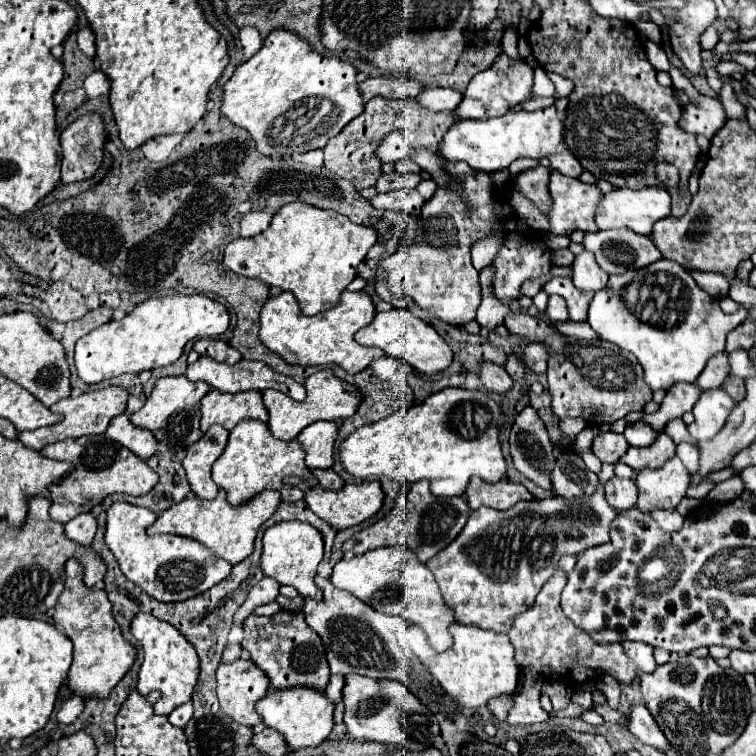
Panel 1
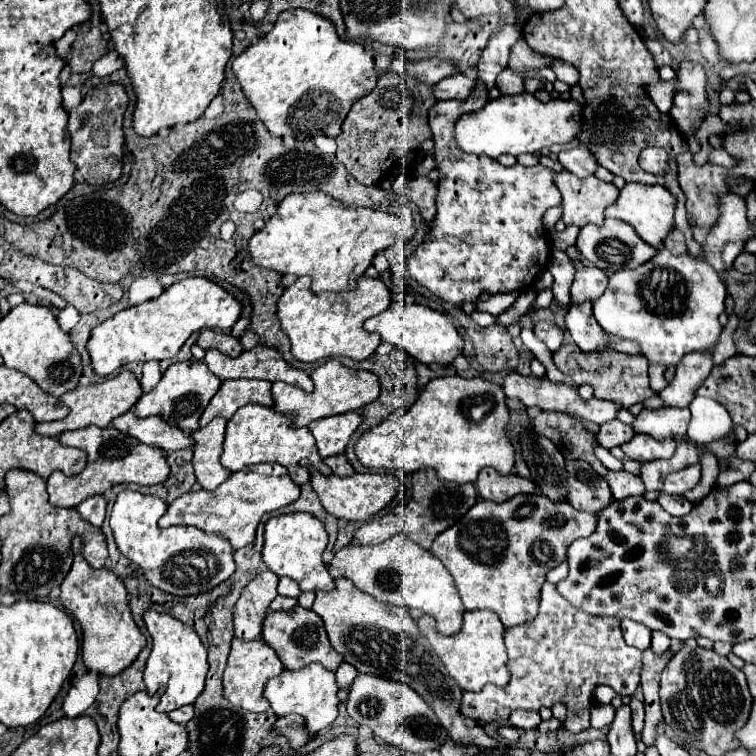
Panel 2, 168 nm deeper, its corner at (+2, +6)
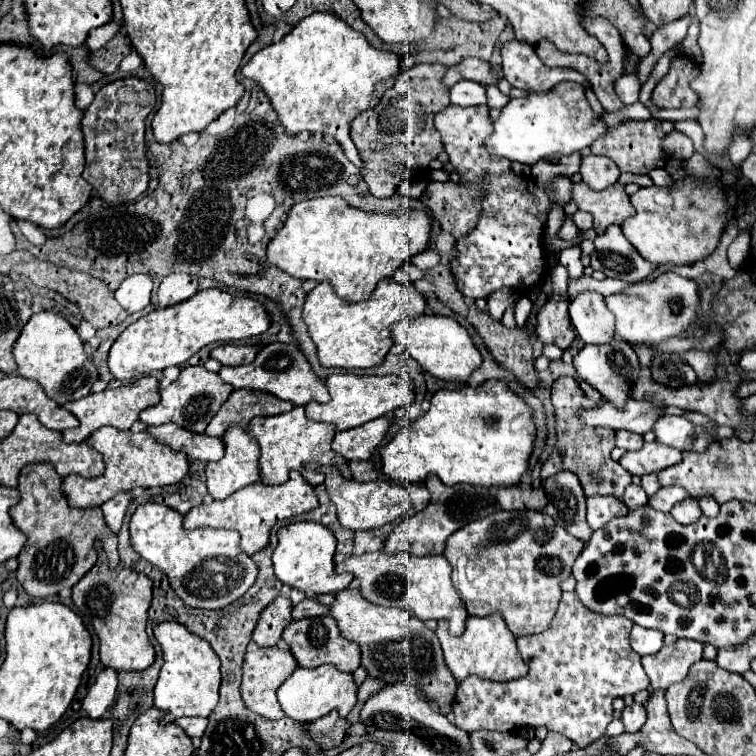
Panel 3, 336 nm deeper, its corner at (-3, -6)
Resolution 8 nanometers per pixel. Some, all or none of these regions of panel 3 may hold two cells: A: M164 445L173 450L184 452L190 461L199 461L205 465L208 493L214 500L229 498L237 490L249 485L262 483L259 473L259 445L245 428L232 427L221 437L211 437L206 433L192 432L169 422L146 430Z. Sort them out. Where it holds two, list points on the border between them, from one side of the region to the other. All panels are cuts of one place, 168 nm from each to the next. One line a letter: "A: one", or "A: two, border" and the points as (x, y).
A: two, border (221, 437), (225, 447), (224, 454), (219, 459), (208, 461), (204, 464)

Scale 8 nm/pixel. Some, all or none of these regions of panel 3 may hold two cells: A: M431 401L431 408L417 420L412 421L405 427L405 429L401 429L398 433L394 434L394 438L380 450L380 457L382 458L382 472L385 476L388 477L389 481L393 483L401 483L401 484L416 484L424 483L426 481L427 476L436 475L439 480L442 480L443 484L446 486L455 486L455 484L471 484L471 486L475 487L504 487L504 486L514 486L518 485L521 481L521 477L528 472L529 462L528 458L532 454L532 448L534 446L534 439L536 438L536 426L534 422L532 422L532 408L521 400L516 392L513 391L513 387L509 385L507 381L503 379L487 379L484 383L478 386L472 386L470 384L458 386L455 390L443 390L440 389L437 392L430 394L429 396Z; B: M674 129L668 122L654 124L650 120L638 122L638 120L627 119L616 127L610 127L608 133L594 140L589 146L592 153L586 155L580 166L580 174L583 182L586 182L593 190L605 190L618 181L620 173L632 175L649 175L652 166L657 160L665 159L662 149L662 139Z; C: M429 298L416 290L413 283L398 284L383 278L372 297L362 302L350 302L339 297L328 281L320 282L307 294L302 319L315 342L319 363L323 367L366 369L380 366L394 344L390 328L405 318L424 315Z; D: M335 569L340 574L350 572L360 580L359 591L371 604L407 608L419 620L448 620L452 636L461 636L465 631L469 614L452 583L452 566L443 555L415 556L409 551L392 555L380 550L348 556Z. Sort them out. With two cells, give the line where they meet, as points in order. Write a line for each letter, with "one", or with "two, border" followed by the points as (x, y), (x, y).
A: one
B: two, border (592, 153), (608, 156), (618, 166), (620, 172)
C: one
D: one

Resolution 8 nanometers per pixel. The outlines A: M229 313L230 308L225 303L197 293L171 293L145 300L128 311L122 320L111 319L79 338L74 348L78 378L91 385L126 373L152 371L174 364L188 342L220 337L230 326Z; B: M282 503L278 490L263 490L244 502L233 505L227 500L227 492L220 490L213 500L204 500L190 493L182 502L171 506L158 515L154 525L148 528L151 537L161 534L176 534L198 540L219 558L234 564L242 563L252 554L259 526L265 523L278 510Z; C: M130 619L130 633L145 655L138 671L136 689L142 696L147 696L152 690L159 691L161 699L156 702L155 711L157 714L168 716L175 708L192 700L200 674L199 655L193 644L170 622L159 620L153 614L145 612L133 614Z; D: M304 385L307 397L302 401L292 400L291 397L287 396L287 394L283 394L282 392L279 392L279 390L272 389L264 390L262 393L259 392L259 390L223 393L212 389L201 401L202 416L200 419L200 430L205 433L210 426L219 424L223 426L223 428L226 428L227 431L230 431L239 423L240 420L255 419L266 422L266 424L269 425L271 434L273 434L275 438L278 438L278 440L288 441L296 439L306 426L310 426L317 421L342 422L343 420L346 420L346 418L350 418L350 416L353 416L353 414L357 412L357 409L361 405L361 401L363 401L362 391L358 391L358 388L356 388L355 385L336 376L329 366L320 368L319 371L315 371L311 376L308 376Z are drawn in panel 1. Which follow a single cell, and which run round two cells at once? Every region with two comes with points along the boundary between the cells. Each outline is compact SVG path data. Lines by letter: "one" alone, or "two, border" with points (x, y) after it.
A: one
B: one
C: one
D: two, border (262, 393), (262, 402), (268, 413), (266, 423)

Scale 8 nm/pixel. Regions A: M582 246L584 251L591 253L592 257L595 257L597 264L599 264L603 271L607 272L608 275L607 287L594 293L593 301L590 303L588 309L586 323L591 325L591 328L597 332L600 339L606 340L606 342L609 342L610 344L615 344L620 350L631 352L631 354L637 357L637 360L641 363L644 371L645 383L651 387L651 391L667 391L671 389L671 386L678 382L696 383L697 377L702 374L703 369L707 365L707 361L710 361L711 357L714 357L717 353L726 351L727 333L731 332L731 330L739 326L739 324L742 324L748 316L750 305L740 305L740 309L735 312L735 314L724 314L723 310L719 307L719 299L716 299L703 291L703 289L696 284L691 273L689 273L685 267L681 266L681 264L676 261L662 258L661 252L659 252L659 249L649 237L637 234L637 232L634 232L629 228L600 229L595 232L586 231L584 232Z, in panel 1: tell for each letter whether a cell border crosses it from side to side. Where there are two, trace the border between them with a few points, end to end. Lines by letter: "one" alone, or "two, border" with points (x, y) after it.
A: two, border (661, 258), (637, 269), (608, 275)

